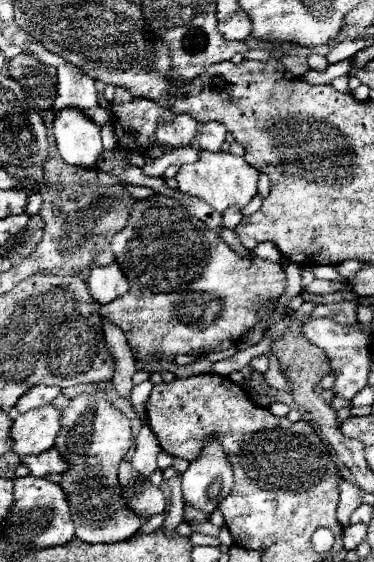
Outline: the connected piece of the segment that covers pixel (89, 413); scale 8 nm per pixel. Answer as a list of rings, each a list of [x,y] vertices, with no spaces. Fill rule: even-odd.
[[[90,384],[86,392],[74,396],[70,404],[62,410],[62,428],[56,438],[56,448],[72,464],[68,472],[64,472],[62,486],[66,488],[66,496],[72,506],[72,518],[76,524],[76,538],[88,544],[116,544],[128,540],[146,520],[128,512],[126,504],[122,502],[120,488],[118,488],[118,466],[134,446],[130,420],[106,398],[106,392],[98,388],[98,384]]]

